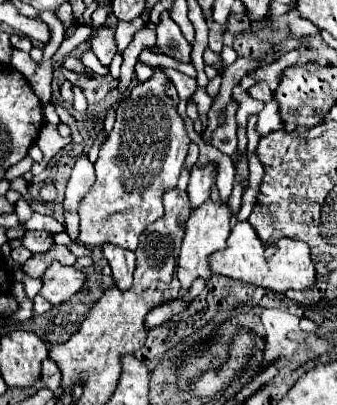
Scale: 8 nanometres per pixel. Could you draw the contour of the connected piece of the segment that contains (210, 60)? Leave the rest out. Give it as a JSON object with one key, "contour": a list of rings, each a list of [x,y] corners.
{"contour":[[[208,47],[203,53],[204,62],[207,65],[214,66],[219,73],[222,73],[225,70],[222,59],[219,54],[211,51]]]}

